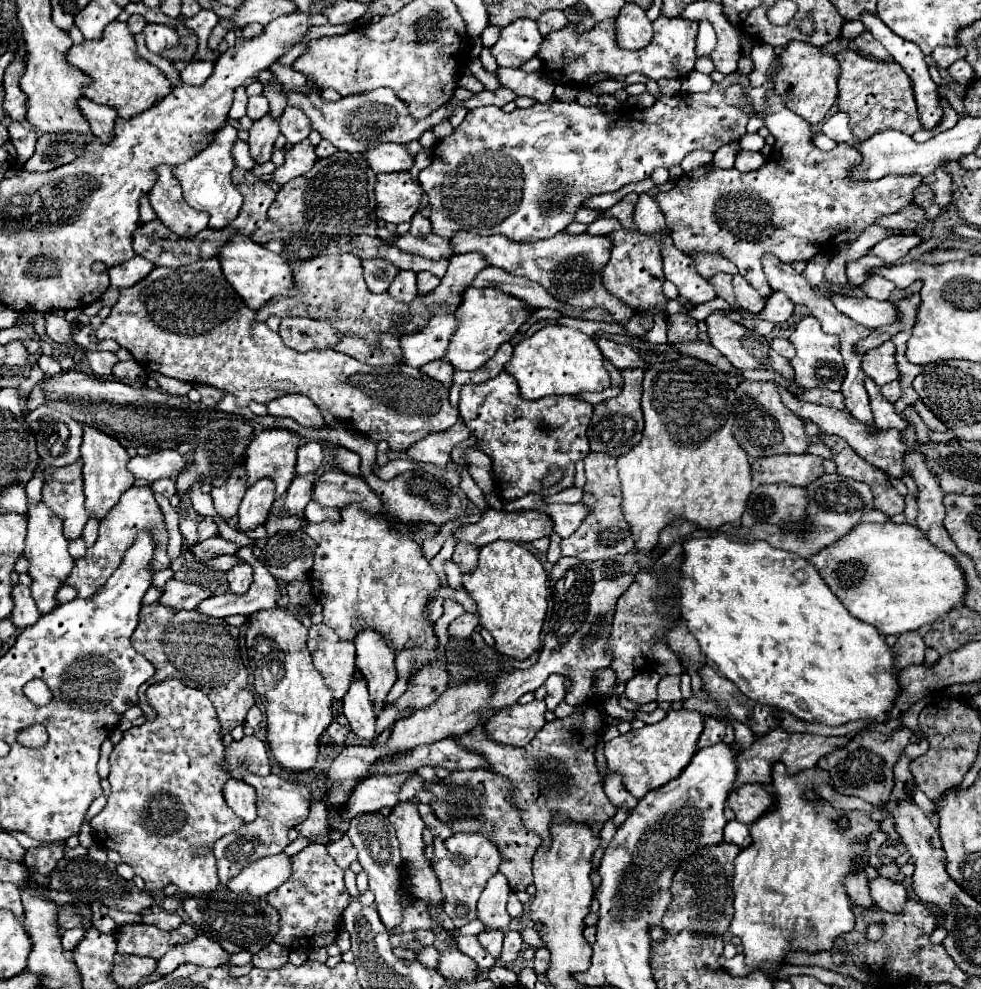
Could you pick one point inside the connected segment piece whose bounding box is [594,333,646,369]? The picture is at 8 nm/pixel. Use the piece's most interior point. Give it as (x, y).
(621, 356)

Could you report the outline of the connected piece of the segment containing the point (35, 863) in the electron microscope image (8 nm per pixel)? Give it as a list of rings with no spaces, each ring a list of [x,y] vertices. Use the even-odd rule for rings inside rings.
[[[46,843],[42,847],[28,849],[24,859],[26,863],[30,863],[30,867],[34,867],[34,871],[38,871],[40,875],[48,875],[62,859],[62,855],[64,855],[62,843]]]

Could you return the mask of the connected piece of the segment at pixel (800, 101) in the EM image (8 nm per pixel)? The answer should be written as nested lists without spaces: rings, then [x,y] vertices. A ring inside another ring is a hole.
[[[790,41],[784,47],[784,53],[778,57],[778,71],[772,75],[772,81],[776,93],[786,93],[792,87],[792,93],[786,97],[786,107],[804,117],[808,123],[818,125],[824,121],[838,97],[838,75],[840,63],[834,59],[834,55],[810,43]]]

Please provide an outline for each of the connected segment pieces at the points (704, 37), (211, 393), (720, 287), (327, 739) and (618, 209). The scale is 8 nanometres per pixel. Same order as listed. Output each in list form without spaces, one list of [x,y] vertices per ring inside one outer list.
[[[700,23],[696,37],[696,57],[708,57],[716,47],[716,33],[710,23]]]
[[[196,387],[198,391],[200,391],[200,395],[202,395],[202,403],[206,405],[206,407],[216,407],[216,403],[222,399],[222,395],[224,395],[224,391],[220,391],[220,389],[216,389],[216,387]]]
[[[714,275],[714,279],[710,279],[710,283],[716,289],[718,297],[722,297],[734,311],[740,311],[740,305],[734,295],[734,287],[732,287],[732,275]]]
[[[334,721],[334,723],[324,731],[324,735],[322,735],[320,743],[344,745],[344,743],[346,743],[346,737],[348,737],[348,727],[344,727],[344,725],[340,725],[340,723],[336,723],[336,721]]]
[[[630,193],[621,200],[621,203],[619,201],[610,209],[600,212],[596,219],[613,217],[618,219],[624,228],[635,231],[638,228],[631,218],[638,198],[637,193]]]

